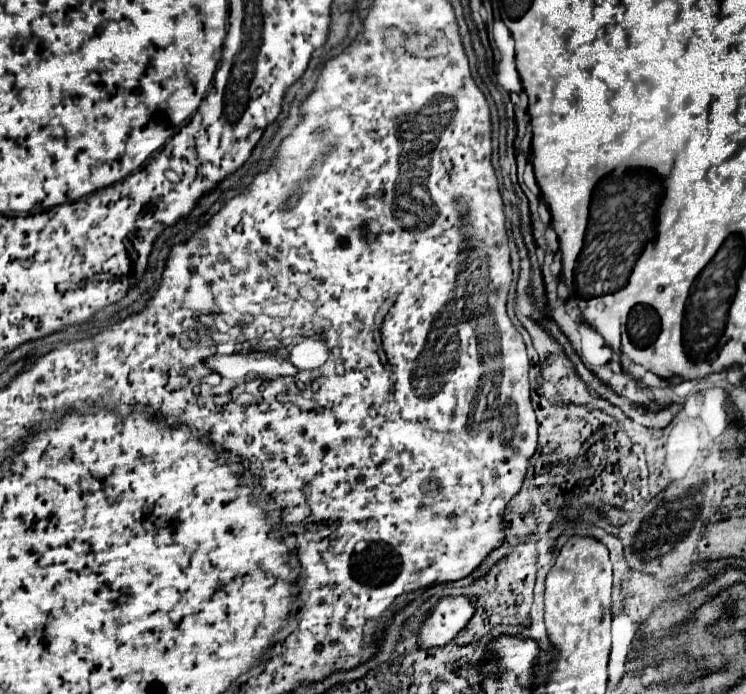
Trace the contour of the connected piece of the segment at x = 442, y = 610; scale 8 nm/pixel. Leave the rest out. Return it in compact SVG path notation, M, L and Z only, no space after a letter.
M465 595L441 597L417 631L417 647L445 647L463 631L475 613L473 599Z

